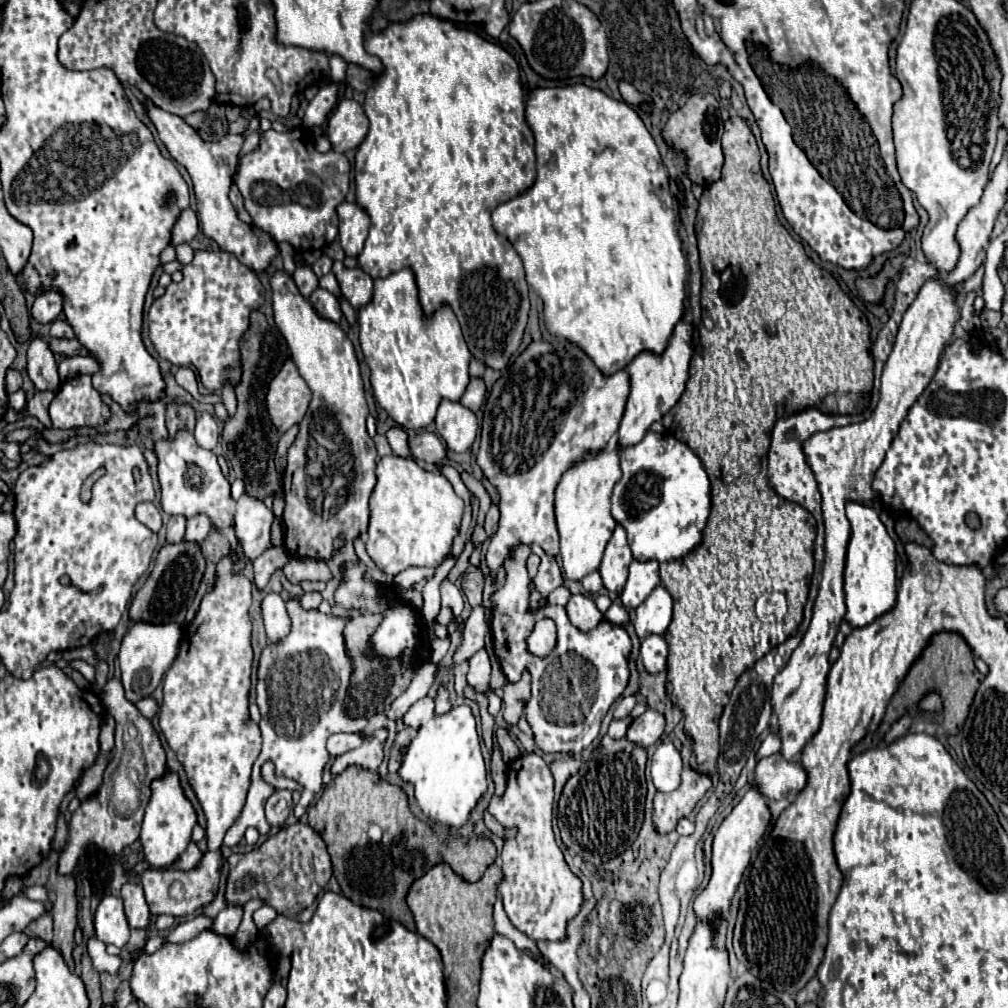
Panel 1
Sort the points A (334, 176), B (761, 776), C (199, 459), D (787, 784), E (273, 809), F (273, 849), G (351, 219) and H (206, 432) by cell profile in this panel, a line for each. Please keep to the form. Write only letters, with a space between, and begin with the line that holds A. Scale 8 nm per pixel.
A
B D
C
E
F
G
H

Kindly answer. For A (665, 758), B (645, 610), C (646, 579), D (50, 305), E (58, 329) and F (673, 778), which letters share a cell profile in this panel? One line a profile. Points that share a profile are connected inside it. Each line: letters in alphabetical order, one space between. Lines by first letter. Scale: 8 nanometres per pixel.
A F
B
C
D
E

